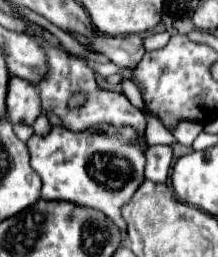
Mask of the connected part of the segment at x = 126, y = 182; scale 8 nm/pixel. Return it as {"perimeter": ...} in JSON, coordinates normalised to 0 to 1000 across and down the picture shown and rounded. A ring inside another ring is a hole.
{"perimeter":[[[248,486],[211,533],[147,525],[128,549],[138,642],[193,689],[193,774],[321,782],[468,821],[541,875],[560,938],[578,938],[560,798],[578,798],[633,720],[651,720],[670,650],[670,580],[651,580],[651,564],[596,564],[596,541],[615,541],[615,502],[505,502],[505,486],[404,502],[394,518],[339,518]]]}

